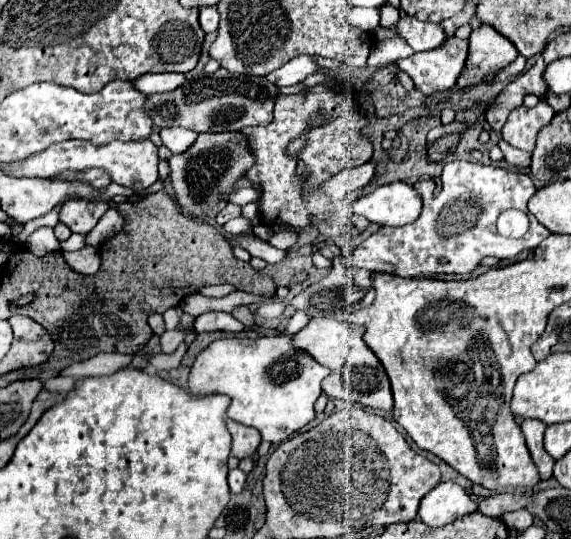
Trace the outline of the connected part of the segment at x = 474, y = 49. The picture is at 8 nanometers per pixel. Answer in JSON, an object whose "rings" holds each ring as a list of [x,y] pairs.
{"rings":[[[481,25],[471,31],[469,57],[457,81],[459,87],[473,87],[485,73],[507,67],[517,57],[517,47],[491,25]]]}

